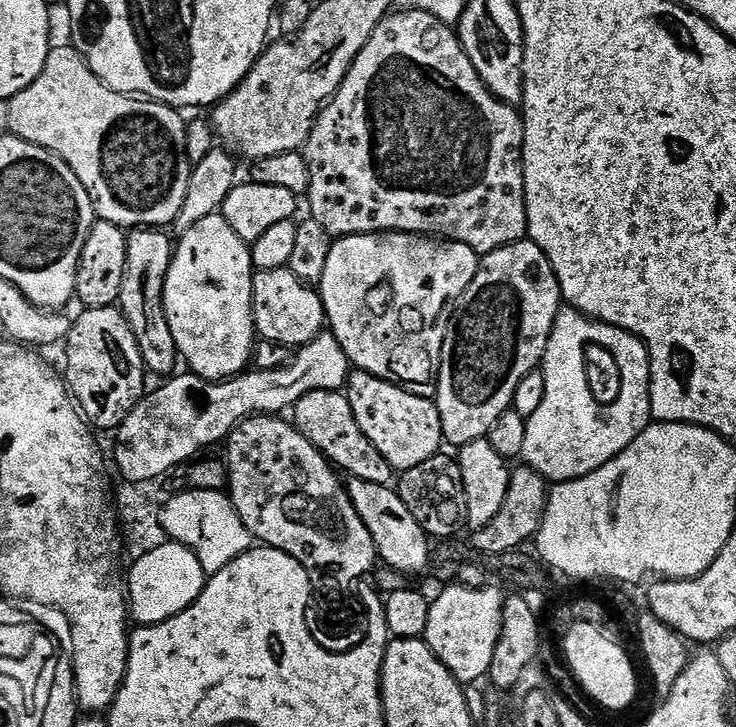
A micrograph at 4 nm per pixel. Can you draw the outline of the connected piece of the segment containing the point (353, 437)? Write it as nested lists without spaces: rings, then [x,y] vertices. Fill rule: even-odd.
[[[343,391],[311,392],[301,396],[294,409],[294,423],[308,441],[313,444],[326,459],[341,473],[347,474],[353,480],[374,482],[375,484],[391,485],[394,480],[394,470],[382,454],[362,434],[362,426],[358,426],[358,418],[354,418],[354,410],[350,410],[350,402]]]

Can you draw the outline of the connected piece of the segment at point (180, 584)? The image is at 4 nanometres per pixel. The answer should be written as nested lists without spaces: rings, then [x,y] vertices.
[[[171,540],[133,561],[130,567],[126,576],[129,613],[131,619],[140,626],[160,624],[188,609],[200,597],[207,583],[208,576],[194,552]]]

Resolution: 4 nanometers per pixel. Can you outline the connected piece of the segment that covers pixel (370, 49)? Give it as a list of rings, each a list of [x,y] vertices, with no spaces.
[[[404,8],[384,17],[374,34],[370,34],[370,42],[366,42],[358,58],[354,58],[338,90],[321,107],[302,155],[310,170],[306,201],[312,211],[309,212],[311,219],[319,222],[332,238],[362,236],[365,232],[415,232],[433,238],[457,240],[460,244],[470,246],[477,254],[487,254],[525,239],[528,235],[528,215],[524,201],[524,122],[521,113],[513,105],[503,104],[485,86],[466,50],[460,45],[459,35],[429,12]]]

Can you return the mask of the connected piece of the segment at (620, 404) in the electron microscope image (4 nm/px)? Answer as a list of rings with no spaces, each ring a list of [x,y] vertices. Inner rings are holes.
[[[571,306],[561,307],[554,322],[554,330],[550,334],[550,342],[546,342],[542,371],[546,378],[546,394],[542,398],[542,406],[538,406],[538,410],[534,410],[534,414],[527,417],[521,457],[527,467],[553,485],[565,484],[586,474],[594,474],[594,470],[606,466],[606,462],[622,454],[622,450],[626,450],[626,446],[630,446],[630,442],[634,442],[634,438],[638,438],[638,434],[645,432],[649,424],[653,423],[650,398],[652,360],[648,357],[648,345],[625,328],[616,328],[612,324],[593,320],[591,316],[586,316]],[[588,344],[605,348],[616,359],[616,368],[620,371],[620,393],[617,394],[616,401],[605,408],[596,401],[596,396],[588,385],[588,372],[584,369],[584,351],[587,350]]]

